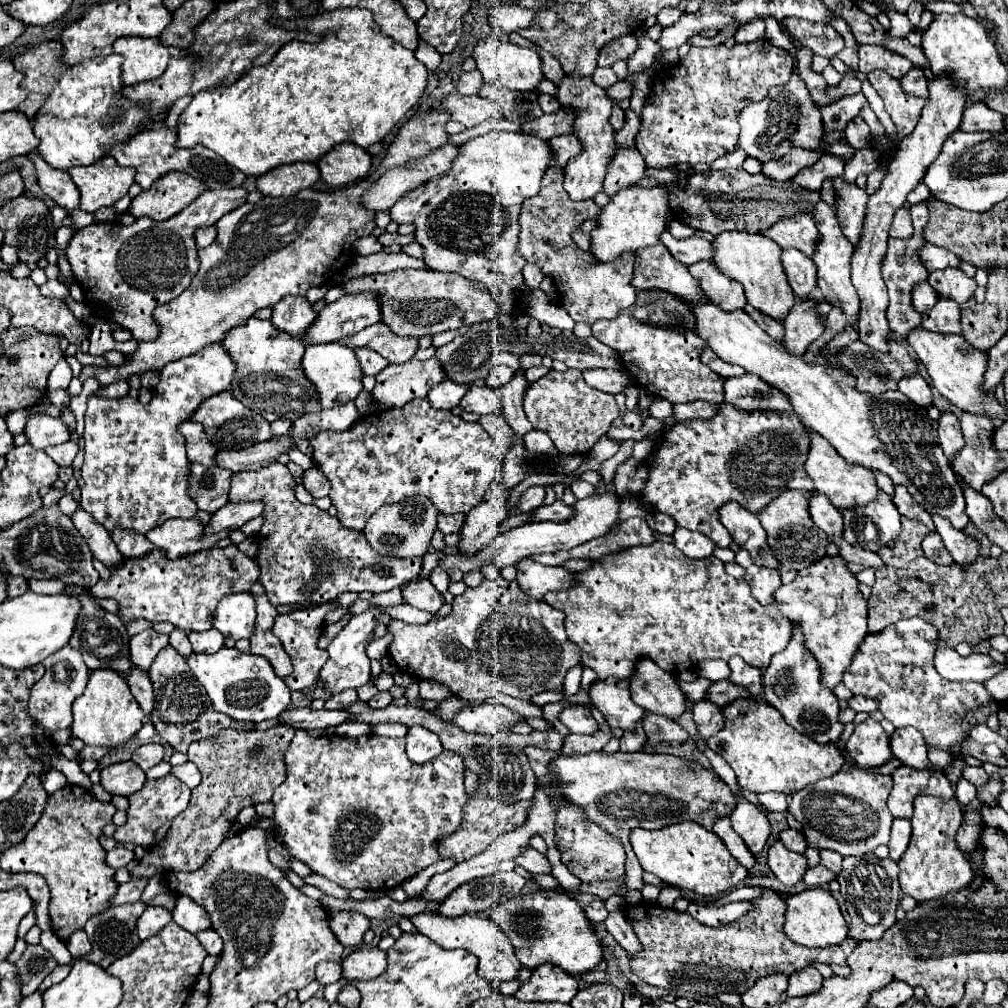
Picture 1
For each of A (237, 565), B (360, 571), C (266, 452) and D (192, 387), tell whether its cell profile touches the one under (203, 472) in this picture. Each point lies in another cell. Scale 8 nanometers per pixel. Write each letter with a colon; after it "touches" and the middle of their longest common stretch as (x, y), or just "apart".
A: apart
B: touches (230, 487)
C: touches (225, 468)
D: touches (189, 487)

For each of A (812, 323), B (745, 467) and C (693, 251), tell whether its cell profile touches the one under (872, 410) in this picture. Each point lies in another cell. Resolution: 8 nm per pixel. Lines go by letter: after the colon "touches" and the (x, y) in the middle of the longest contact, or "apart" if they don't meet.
A: touches (790, 352)
B: touches (800, 420)
C: touches (673, 256)

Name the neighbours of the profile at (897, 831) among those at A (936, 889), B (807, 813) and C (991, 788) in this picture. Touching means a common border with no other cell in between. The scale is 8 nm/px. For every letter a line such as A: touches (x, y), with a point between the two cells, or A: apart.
A: touches (908, 842)
B: touches (889, 831)
C: apart

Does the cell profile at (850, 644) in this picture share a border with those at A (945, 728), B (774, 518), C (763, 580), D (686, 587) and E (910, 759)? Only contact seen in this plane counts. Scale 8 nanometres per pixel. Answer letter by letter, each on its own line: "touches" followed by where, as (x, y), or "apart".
A: touches (853, 656)
B: touches (813, 563)
C: touches (773, 593)
D: touches (782, 614)
E: apart

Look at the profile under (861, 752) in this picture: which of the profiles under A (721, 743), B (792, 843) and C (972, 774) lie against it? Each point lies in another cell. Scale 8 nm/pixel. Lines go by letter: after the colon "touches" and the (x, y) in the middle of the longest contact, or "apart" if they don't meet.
A: touches (845, 754)
B: apart
C: apart

